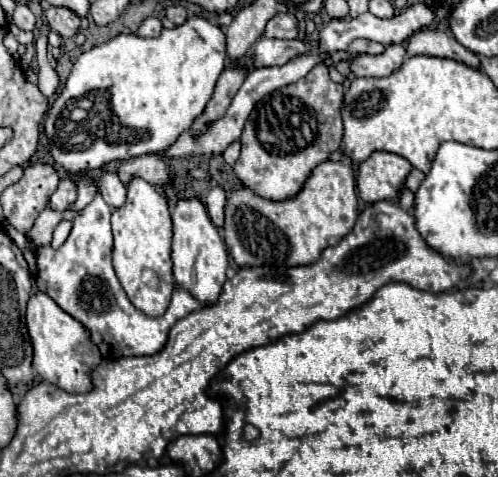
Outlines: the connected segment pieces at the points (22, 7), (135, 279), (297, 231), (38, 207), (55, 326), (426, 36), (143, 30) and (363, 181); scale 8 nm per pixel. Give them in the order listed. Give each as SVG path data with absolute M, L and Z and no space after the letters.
M17 4L15 12L13 12L13 22L15 22L21 30L25 30L25 32L29 32L29 30L35 28L35 16L33 16L33 12L29 10L27 4Z
M133 178L127 188L127 200L111 214L113 228L113 266L135 308L147 316L161 316L175 288L171 272L171 216L167 198L143 178Z
M325 160L311 170L309 178L305 180L297 196L281 202L267 200L255 194L245 184L233 186L229 190L227 204L225 204L223 236L231 256L239 266L303 266L303 264L313 264L319 258L323 248L333 246L343 236L347 236L357 220L357 214L359 214L359 204L355 196L355 172L351 164Z
M45 162L29 164L19 182L11 184L1 194L3 214L11 226L27 232L37 214L49 204L49 196L59 184L59 172Z
M37 292L27 304L27 332L33 348L33 370L65 392L89 392L89 372L101 362L97 346L89 340L89 332L67 312L63 312L47 294Z
M419 30L407 40L407 56L417 56L417 54L453 58L473 68L479 66L477 54L463 48L451 34L437 32L437 30Z
M147 18L147 20L143 20L141 26L137 28L137 34L147 38L147 36L159 36L161 30L163 30L163 26L161 26L159 18Z
M371 152L357 168L357 190L365 202L387 200L399 194L405 176L411 172L411 164L391 152Z

